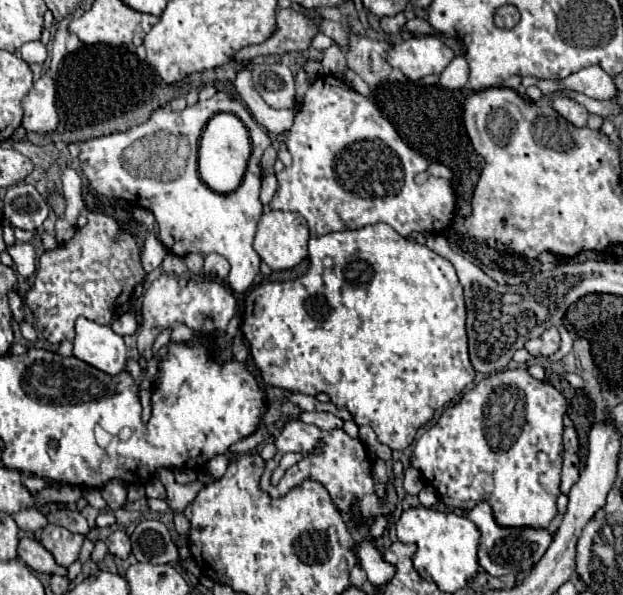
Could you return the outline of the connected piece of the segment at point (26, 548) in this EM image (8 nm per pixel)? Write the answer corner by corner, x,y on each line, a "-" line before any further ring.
22,537
18,543
18,559
22,559
28,567
32,567
34,571
40,573
58,573
58,575
66,575
66,567
56,565
54,557
42,547
40,541
32,539
32,537

